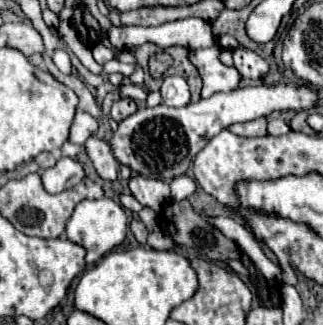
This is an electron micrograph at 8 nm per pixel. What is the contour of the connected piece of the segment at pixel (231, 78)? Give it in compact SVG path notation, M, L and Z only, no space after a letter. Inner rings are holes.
M215 45L211 49L197 49L189 53L191 63L199 69L199 75L203 79L203 99L219 91L233 91L243 79L235 67L227 67L219 61L219 51L219 45Z

